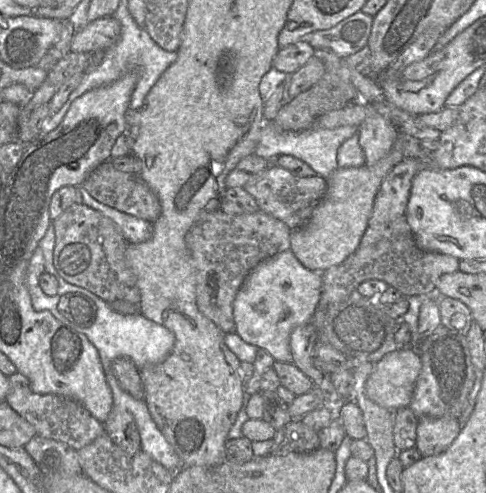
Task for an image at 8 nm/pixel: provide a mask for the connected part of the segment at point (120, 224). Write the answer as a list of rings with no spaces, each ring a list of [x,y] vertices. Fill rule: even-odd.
[[[82,185],[83,203],[111,219],[129,244],[147,241],[153,233],[153,223],[138,218],[95,199]]]

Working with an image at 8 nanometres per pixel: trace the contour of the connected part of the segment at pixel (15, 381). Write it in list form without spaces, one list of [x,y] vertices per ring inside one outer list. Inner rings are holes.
[[[19,372],[10,375],[8,380],[7,403],[35,428],[37,435],[66,443],[77,451],[104,432],[104,425],[77,400],[55,394],[34,393],[29,380]]]

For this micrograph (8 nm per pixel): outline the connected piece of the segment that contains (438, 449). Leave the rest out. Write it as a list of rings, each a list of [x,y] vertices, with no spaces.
[[[421,417],[417,424],[416,449],[422,457],[444,452],[456,439],[461,430],[458,418]]]

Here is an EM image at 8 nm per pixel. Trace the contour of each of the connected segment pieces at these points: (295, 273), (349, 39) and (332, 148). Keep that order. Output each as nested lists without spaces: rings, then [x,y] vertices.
[[[291,250],[280,252],[260,262],[246,276],[233,301],[235,330],[246,343],[266,350],[275,361],[292,362],[290,334],[294,328],[312,320],[322,292],[322,273],[305,268]]]
[[[360,10],[330,29],[307,34],[303,40],[308,41],[315,50],[329,49],[345,58],[367,45],[373,18]]]
[[[263,122],[261,135],[255,153],[274,163],[280,155],[291,155],[307,163],[320,177],[327,179],[337,167],[338,149],[344,141],[357,133],[358,127],[341,126],[337,128],[310,127],[301,131],[283,130],[274,122]]]

